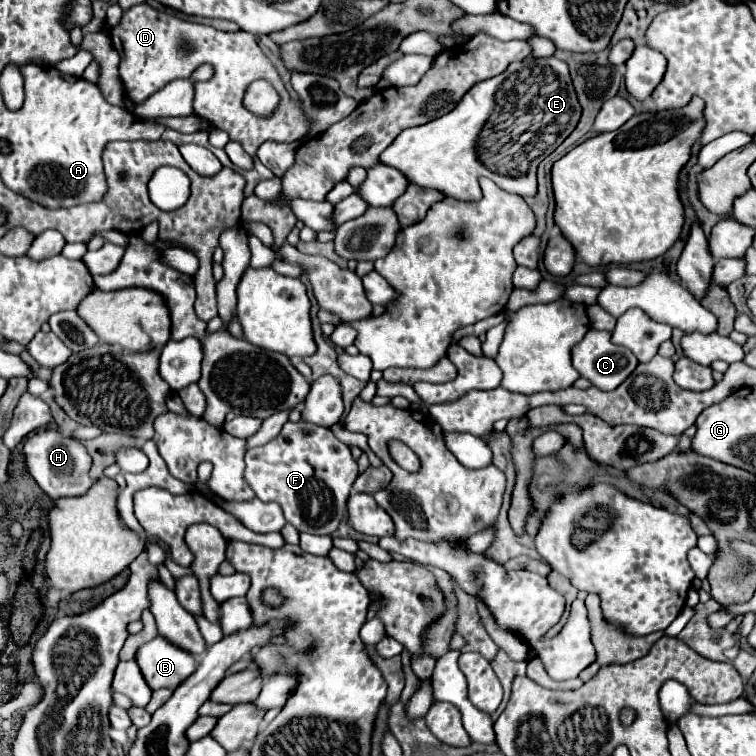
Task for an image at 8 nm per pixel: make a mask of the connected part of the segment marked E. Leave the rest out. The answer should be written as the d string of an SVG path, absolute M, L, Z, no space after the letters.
M527 57L525 61L511 63L501 75L477 83L463 95L455 109L421 127L405 129L387 149L381 153L381 163L401 169L407 179L419 187L439 189L445 197L461 201L477 201L481 195L479 177L489 177L501 189L517 193L521 197L537 193L537 165L551 151L561 145L577 127L581 117L581 105L571 85L569 67L557 57Z

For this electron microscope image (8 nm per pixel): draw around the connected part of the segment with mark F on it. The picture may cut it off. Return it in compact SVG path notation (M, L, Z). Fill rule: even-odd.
M307 421L285 423L281 433L267 445L253 447L245 455L245 479L261 501L277 501L291 523L301 533L331 535L339 529L351 485L359 475L351 451L331 429Z

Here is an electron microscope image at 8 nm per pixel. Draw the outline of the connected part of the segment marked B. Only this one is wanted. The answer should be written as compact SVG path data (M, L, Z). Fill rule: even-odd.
M161 635L139 647L135 661L139 663L141 673L153 691L175 691L195 671L195 659Z

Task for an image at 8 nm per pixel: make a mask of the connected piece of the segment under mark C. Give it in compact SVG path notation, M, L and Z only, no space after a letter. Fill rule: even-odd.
M589 329L589 333L583 337L583 341L579 341L573 347L571 361L573 361L573 367L581 373L581 377L589 379L595 387L599 387L603 391L617 389L617 385L621 385L637 367L637 357L629 349L625 349L621 345L613 345L611 333L597 331L597 329Z

